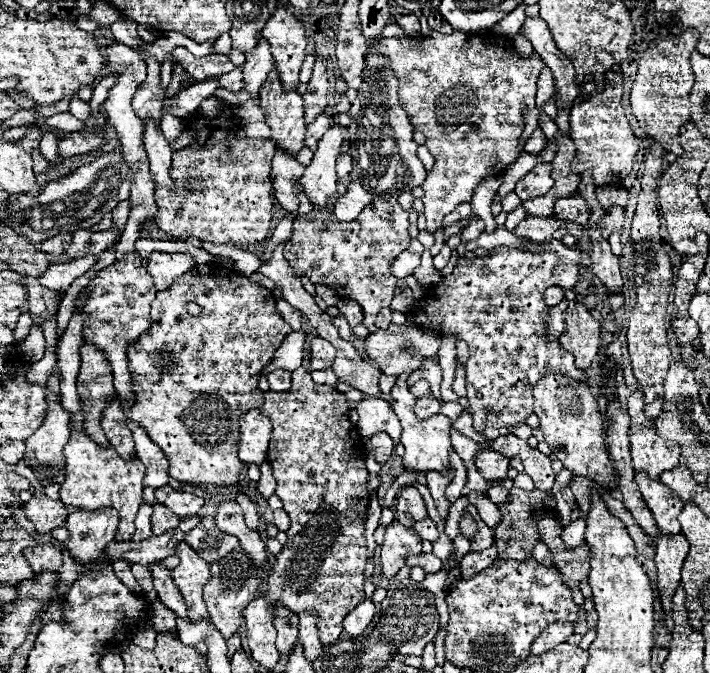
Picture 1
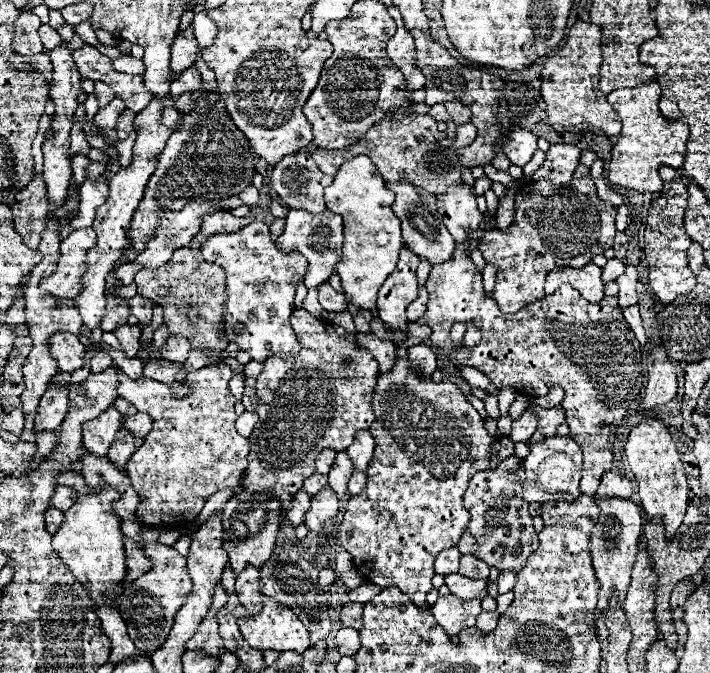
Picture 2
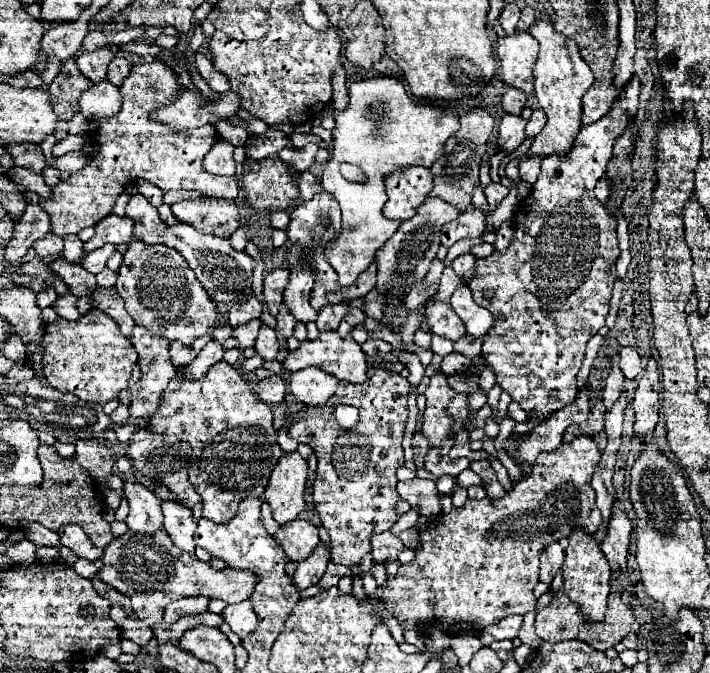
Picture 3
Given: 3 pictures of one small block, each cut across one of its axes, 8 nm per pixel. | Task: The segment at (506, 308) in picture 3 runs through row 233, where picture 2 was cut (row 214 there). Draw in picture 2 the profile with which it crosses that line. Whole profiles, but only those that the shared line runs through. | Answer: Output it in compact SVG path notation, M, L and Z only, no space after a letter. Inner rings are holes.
M578 166L572 182L554 186L548 180L526 182L516 194L516 214L508 234L488 230L480 240L486 262L498 266L494 300L502 312L514 312L544 296L544 280L558 266L582 268L594 256L612 248L616 236L616 208L602 202L594 190L588 166Z

